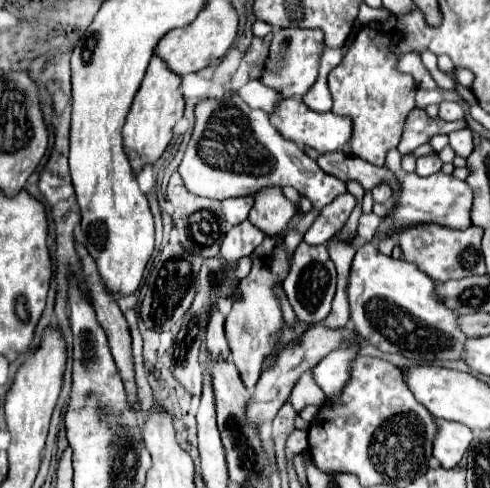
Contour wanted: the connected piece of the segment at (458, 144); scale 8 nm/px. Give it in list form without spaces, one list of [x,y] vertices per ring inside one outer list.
[[[460,129],[460,131],[454,131],[448,135],[450,137],[450,147],[456,151],[456,155],[460,157],[468,157],[472,153],[472,133],[470,129]]]

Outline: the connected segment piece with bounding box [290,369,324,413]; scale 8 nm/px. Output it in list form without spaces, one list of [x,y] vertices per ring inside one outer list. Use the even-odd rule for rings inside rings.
[[[308,369],[294,385],[292,395],[290,395],[290,403],[294,407],[296,413],[300,413],[306,405],[322,405],[324,403],[324,393],[322,389],[316,385],[312,369]]]

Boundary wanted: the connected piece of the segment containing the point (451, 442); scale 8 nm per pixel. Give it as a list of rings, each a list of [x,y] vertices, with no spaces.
[[[436,419],[436,423],[440,427],[440,433],[434,441],[434,457],[444,469],[454,469],[466,455],[474,433],[460,423],[450,423],[444,419]]]

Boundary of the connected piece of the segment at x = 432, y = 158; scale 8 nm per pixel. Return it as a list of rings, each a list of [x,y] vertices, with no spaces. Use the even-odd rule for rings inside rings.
[[[426,155],[426,157],[418,157],[416,161],[416,173],[420,177],[428,177],[428,175],[434,175],[438,173],[442,167],[442,161],[438,155]]]

